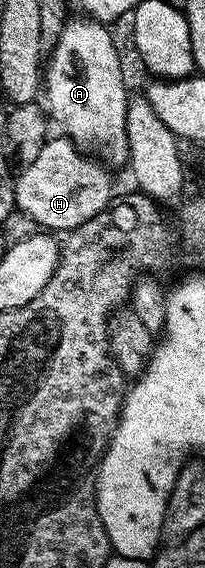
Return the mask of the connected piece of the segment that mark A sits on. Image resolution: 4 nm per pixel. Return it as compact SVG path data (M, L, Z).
M75 16L65 22L64 31L45 62L45 106L50 121L54 125L56 122L76 146L94 152L114 168L122 162L124 165L129 158L125 128L129 89L123 83L123 66L107 30L110 29L104 23L86 16Z

